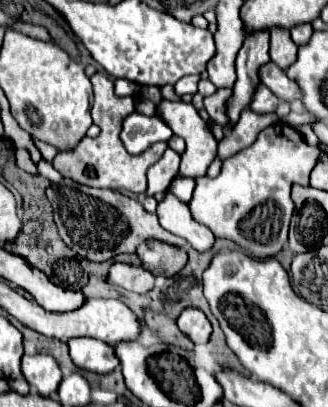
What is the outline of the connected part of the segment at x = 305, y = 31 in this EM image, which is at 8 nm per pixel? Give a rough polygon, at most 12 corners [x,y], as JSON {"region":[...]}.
{"region":[[310,24],[294,26],[290,36],[302,46],[312,36]]}

